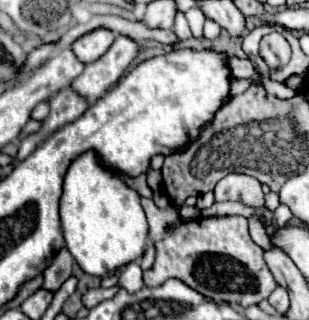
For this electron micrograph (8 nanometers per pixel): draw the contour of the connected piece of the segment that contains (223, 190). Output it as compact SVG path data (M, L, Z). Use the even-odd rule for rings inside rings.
M228 174L224 176L218 184L216 184L216 202L224 202L224 200L236 200L236 202L242 202L250 208L256 208L260 210L260 216L264 220L268 220L268 236L272 236L272 232L276 232L276 218L274 218L274 212L266 210L264 208L264 192L262 192L262 186L256 178L252 176L246 176L246 174Z

